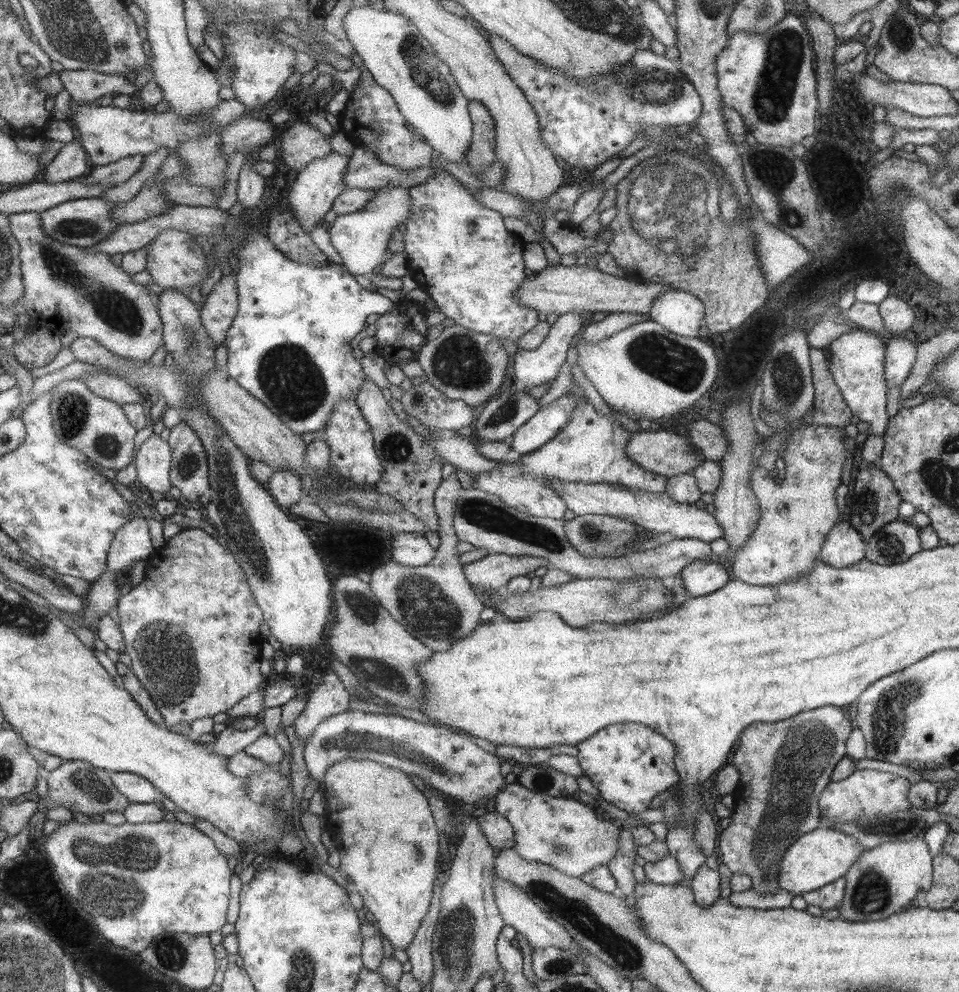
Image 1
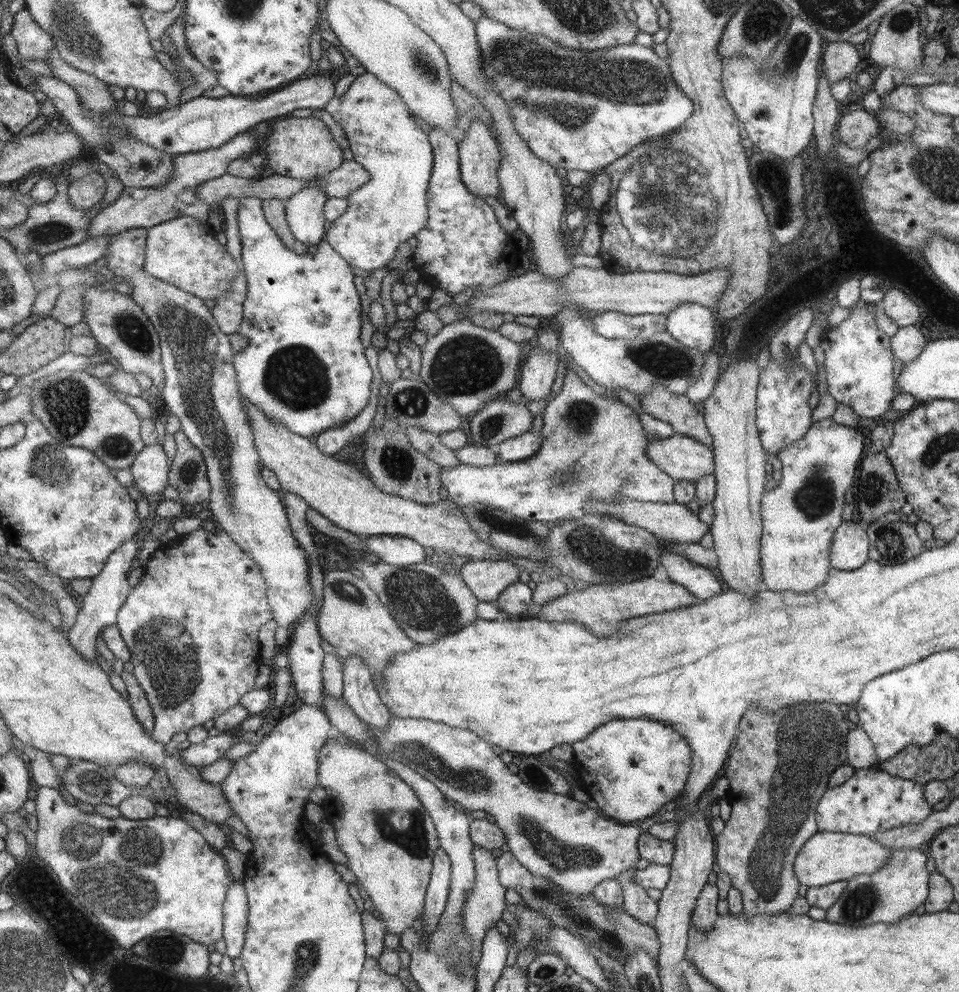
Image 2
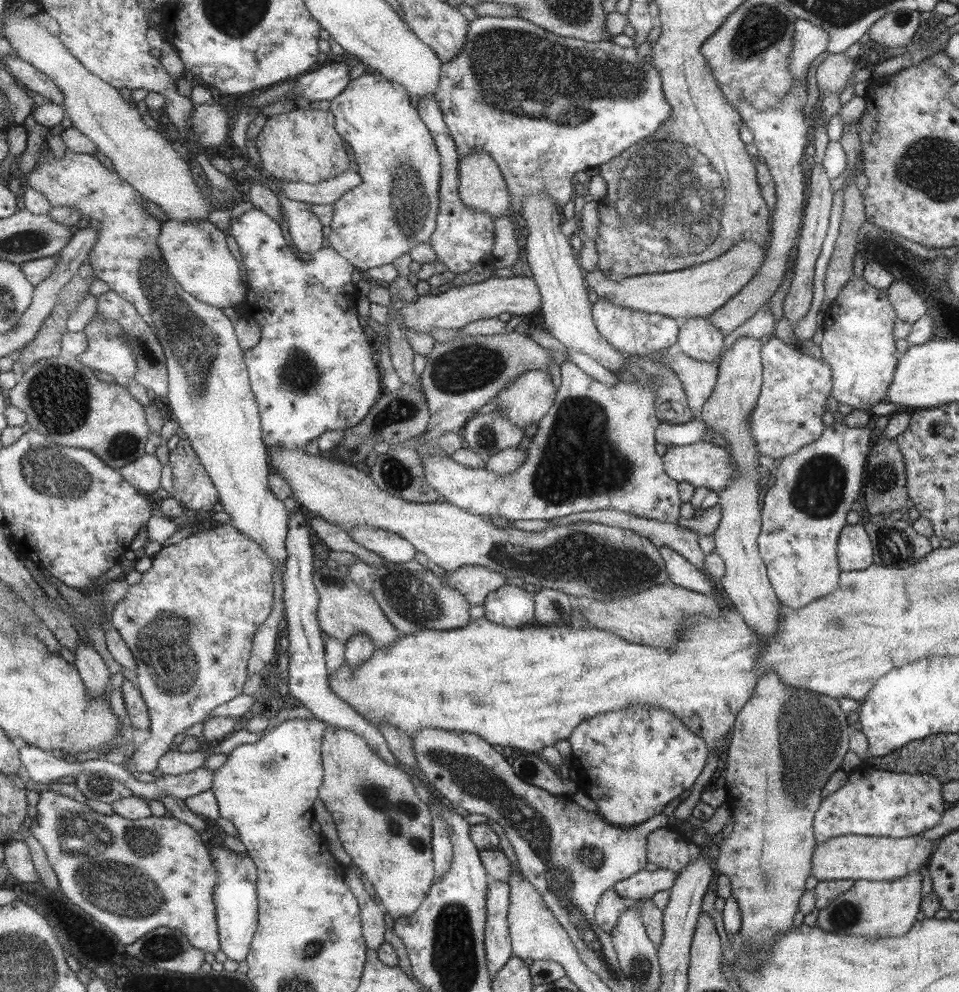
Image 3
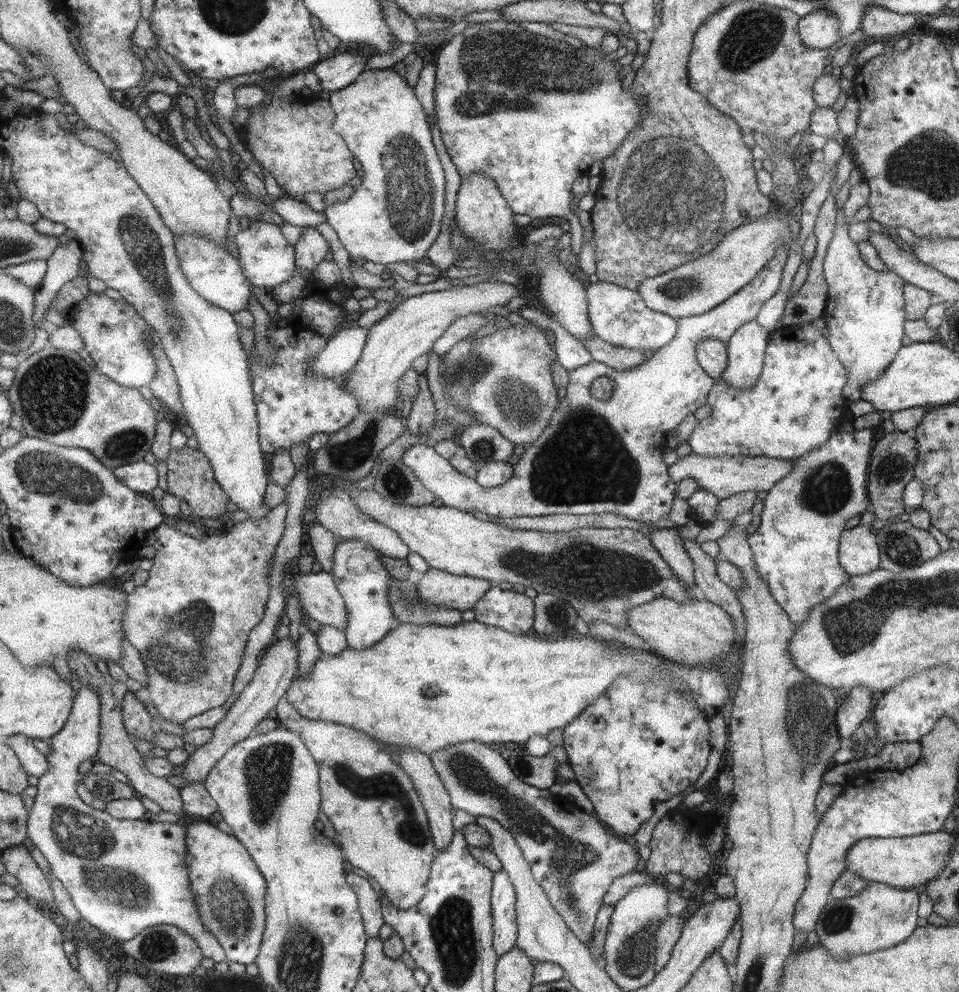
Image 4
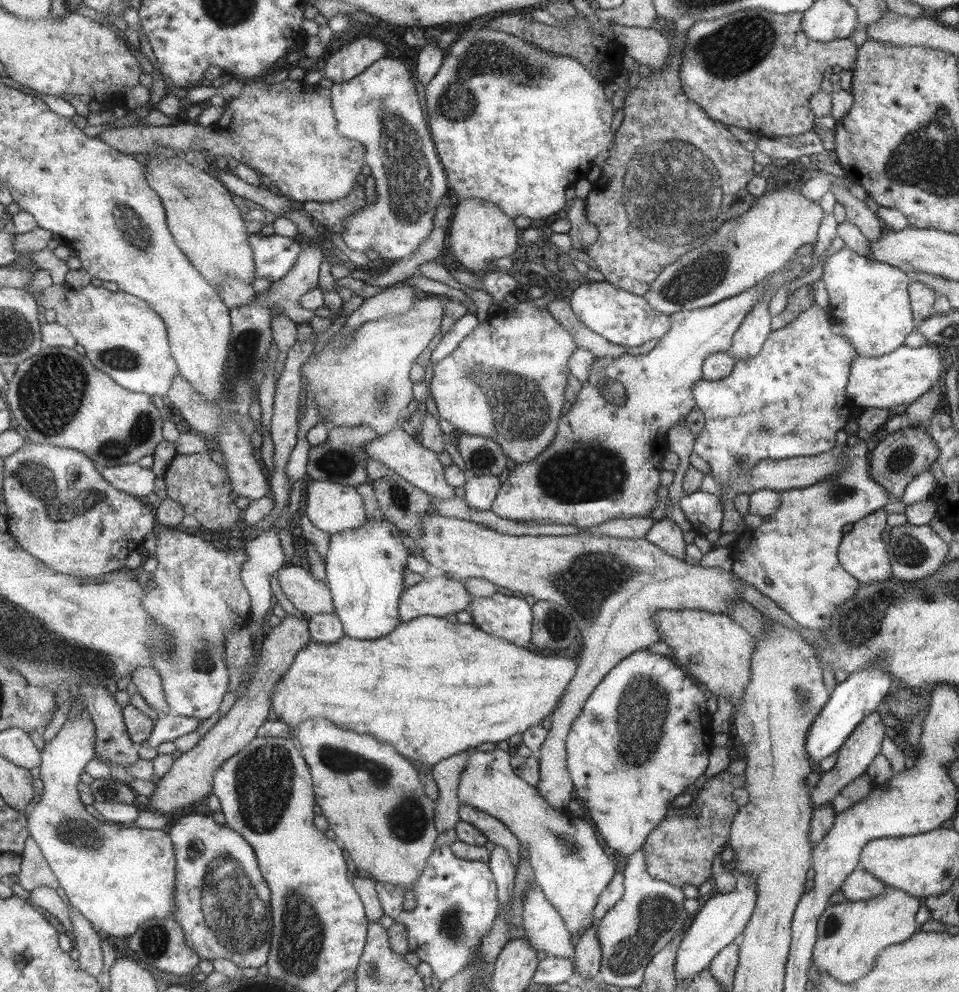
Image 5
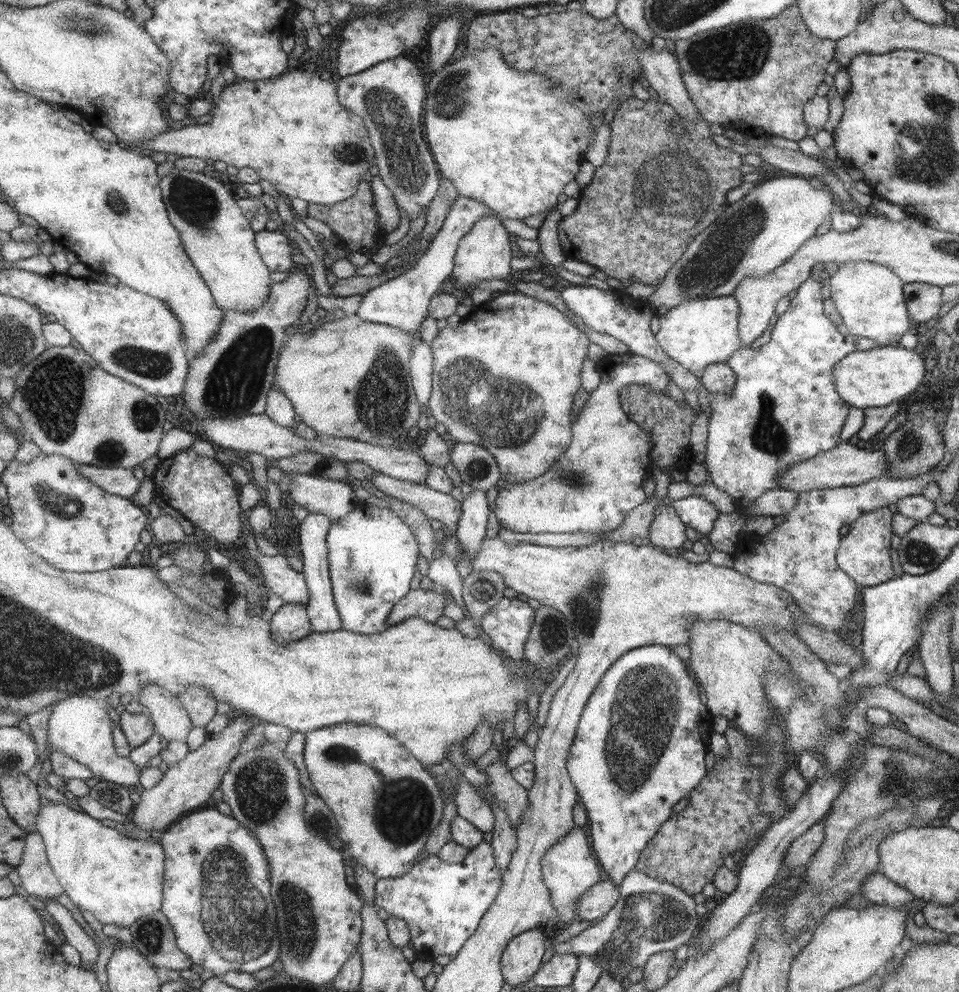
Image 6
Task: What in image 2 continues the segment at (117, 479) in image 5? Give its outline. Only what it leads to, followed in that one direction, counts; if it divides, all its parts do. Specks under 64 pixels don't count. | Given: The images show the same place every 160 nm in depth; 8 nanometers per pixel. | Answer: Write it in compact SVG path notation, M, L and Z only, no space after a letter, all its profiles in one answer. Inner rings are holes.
M147 445L130 466L134 482L143 494L159 494L170 485L170 467L162 445Z

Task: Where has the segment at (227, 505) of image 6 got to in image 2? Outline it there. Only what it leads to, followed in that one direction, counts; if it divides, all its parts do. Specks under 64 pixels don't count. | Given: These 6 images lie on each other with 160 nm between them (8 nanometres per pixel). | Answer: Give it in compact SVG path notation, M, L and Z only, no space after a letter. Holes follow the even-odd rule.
M183 431L175 433L178 451L170 466L170 485L186 503L197 504L212 497L212 484L204 454Z

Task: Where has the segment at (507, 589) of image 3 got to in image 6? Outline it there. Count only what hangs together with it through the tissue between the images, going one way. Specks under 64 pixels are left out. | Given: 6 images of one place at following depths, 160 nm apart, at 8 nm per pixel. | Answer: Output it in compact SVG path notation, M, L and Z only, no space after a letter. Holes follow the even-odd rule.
M503 597L480 620L480 628L493 646L518 663L523 661L524 642L531 624L535 624L535 610L515 597L513 600Z

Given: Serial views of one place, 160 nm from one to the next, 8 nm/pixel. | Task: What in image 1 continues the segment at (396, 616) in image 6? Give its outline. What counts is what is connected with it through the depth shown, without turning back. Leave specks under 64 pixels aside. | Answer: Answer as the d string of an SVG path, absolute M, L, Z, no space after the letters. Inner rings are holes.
M488 553L475 562L465 565L465 578L474 588L501 591L508 580L525 576L539 567L549 567L544 558Z

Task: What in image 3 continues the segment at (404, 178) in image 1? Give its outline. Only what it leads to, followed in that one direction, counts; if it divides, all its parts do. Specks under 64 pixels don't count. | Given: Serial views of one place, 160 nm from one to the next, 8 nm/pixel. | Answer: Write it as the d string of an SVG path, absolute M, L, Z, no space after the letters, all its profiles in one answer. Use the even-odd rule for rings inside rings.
M349 169L339 174L339 176L319 184L283 180L275 180L275 182L280 192L285 195L285 198L293 200L293 202L327 205L333 204L344 192L357 186L360 183L360 176L352 169Z

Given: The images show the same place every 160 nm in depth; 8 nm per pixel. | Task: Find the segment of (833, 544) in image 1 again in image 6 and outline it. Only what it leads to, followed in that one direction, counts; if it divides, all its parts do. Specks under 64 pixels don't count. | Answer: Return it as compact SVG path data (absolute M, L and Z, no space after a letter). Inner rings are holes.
M875 507L864 512L850 525L847 534L842 536L837 550L837 567L863 587L875 586L893 578L893 568L889 560L889 540L891 540L891 512L887 507Z

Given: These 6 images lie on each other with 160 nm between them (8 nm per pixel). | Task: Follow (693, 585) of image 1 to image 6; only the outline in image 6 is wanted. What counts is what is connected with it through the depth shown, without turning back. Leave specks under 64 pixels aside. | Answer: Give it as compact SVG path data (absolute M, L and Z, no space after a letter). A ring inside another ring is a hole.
M661 503L654 508L648 539L655 546L681 551L686 539L685 526L673 506Z

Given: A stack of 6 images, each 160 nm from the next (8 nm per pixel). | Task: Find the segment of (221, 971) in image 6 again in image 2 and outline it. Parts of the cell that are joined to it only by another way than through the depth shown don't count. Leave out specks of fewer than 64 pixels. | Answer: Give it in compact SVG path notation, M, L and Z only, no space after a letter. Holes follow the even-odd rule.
M233 879L229 885L229 894L227 894L227 900L225 900L225 912L224 912L224 942L227 946L225 952L231 959L240 958L244 953L244 946L246 943L246 937L248 936L249 926L249 894L247 894L247 887L244 880Z

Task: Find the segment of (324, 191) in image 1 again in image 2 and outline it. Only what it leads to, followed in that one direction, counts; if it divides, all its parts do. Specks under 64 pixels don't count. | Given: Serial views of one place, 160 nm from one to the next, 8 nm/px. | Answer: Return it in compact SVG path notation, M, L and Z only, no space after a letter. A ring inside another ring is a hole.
M317 179L311 180L303 190L283 202L285 222L289 231L297 242L307 246L319 245L327 232L323 211L327 198L316 186Z

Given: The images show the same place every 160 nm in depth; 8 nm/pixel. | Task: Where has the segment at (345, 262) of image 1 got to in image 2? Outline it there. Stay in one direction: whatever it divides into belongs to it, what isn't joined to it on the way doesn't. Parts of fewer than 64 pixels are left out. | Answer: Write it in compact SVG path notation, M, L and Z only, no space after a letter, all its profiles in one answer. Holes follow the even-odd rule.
M367 72L358 75L343 94L332 97L324 108L341 126L352 160L368 172L365 184L346 196L347 208L331 223L324 234L324 241L355 269L371 271L388 267L397 247L415 237L428 222L427 192L434 161L432 145L427 142L427 134L423 134L409 116L410 110L400 94Z

